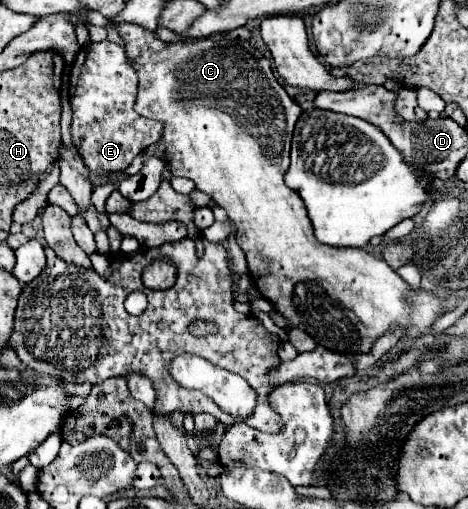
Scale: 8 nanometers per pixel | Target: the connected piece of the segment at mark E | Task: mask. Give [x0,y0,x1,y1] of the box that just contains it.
[69,40,163,172]

